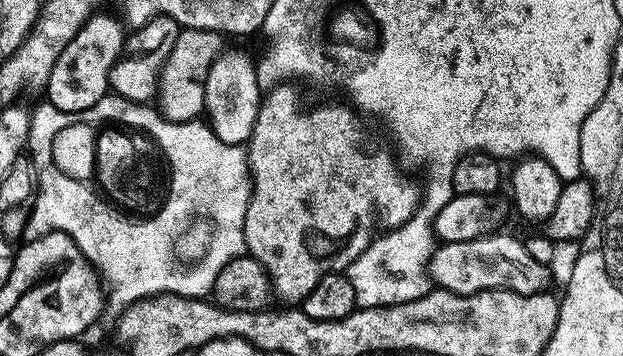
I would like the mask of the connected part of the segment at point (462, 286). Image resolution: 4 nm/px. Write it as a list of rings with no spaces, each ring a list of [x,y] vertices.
[[[493,232],[470,241],[441,243],[429,257],[431,281],[443,290],[460,295],[470,295],[482,290],[545,293],[552,282],[550,266],[534,260],[520,238],[511,238],[504,233]]]

